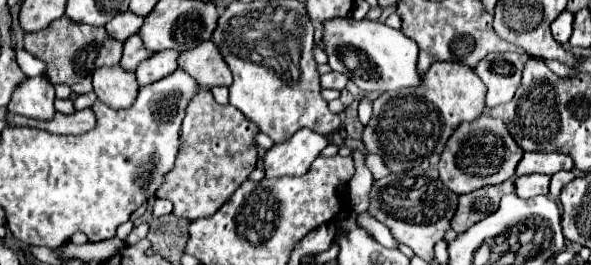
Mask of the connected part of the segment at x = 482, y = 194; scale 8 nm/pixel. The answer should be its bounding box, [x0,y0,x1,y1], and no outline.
[452,179,514,233]

